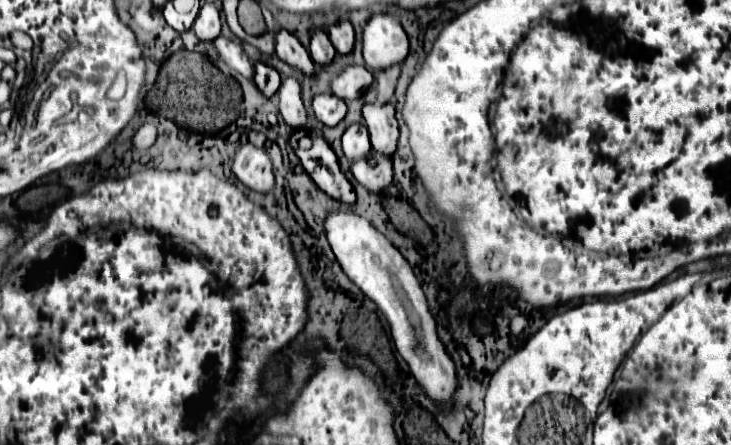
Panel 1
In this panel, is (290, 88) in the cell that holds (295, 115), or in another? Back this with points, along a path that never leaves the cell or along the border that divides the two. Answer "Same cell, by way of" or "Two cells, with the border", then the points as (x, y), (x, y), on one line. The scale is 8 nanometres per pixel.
Same cell, by way of (292, 102)

